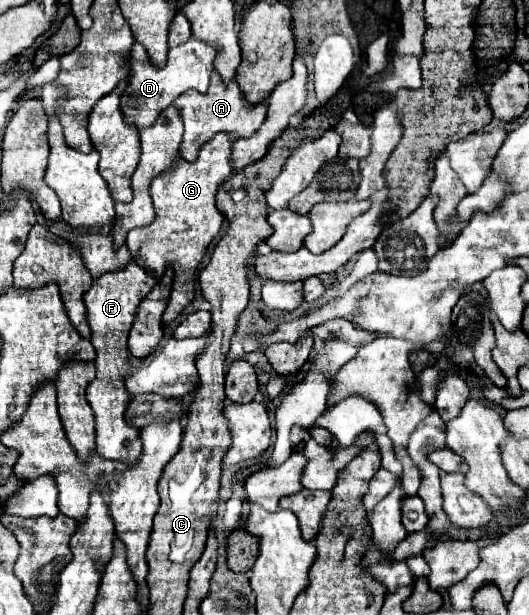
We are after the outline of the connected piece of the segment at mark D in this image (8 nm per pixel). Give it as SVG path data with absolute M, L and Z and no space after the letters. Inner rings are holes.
M193 36L187 42L183 42L181 46L171 48L167 64L163 68L157 68L149 60L147 50L141 44L133 44L129 86L125 88L125 92L121 96L121 110L127 118L127 122L135 124L137 128L149 126L157 118L157 112L161 112L161 108L167 108L169 104L173 104L173 100L179 94L183 94L191 88L205 92L209 86L209 74L213 72L213 58L215 58L215 48L207 46L205 42L201 42Z

